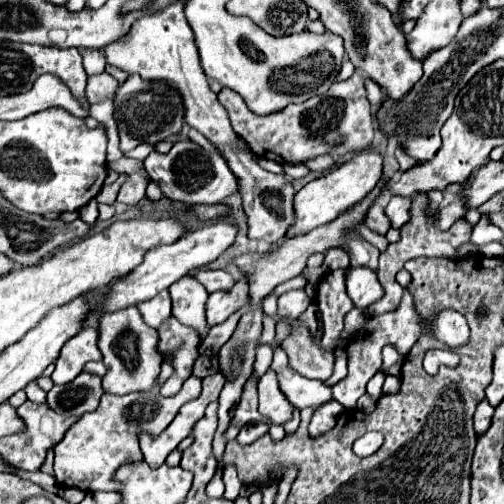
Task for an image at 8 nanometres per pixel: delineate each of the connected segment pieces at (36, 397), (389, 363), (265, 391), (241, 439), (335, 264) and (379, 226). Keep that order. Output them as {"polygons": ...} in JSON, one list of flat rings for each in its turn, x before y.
{"polygons":[[[28,384,24,390,26,390,26,396,28,396,32,402,36,402,36,404,46,404,46,392,44,392,42,388,38,388,36,384]],[[388,344,388,346,384,346,384,350,382,350,382,358,384,358,384,362,382,362,382,368,392,368,394,364,402,364,404,362,404,356,396,350,396,346,392,346,392,344]],[[268,368,268,372,260,378,258,396,260,396,260,412,270,418,270,424,284,424,286,420,292,418,294,406,282,394,278,376,272,368]],[[246,424,246,428,242,428,236,436,238,444,246,446,246,444,252,444,254,440,258,440,260,436,264,436,268,432,268,424]],[[332,248,325,253,322,268,324,272,332,272,339,268,347,268,349,266,349,255,340,248]],[[372,204,370,210,366,212,366,218,364,218,364,224,378,232,378,234,386,234,388,228,390,228,390,222,386,220,386,214,384,214,384,208,380,204]]]}

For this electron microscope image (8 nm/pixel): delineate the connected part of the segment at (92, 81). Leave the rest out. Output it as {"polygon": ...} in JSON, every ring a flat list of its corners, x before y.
{"polygon":[[102,72,102,74,96,74,96,76,90,76,88,78,88,86,86,86,86,94,88,94,88,100,92,104,98,104,98,102,104,102,104,100,114,100,114,94,118,90,118,80,112,78,110,74]]}

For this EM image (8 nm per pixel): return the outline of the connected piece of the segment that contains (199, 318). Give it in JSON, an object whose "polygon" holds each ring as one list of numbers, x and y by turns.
{"polygon":[[184,276,176,284,172,284,168,290,172,298,174,318,198,330,204,340,204,336,208,336,210,332,210,326,206,322,206,300,208,300,206,288,194,276]]}

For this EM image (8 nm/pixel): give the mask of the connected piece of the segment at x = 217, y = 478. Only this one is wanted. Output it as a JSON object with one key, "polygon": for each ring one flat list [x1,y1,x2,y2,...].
{"polygon":[[218,470,206,487,206,493,212,498,222,498,225,485,222,479,222,470]]}

